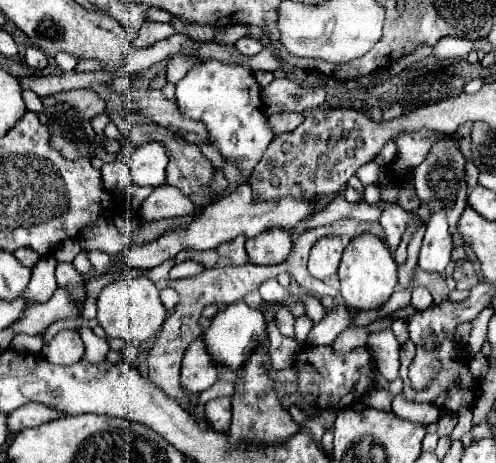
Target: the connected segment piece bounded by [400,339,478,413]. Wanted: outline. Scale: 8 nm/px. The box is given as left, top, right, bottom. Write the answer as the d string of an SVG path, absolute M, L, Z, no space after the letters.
M446 339L440 347L438 347L438 359L440 359L440 373L438 377L422 391L414 391L410 387L410 379L408 379L408 365L410 365L410 341L406 341L402 347L400 347L400 379L404 381L404 393L410 401L416 401L416 403L434 403L446 411L452 411L456 413L460 409L460 405L468 405L472 407L474 401L476 401L476 391L478 391L478 383L474 379L474 375L470 373L468 365L464 359L450 359L450 351L454 349L454 339Z

